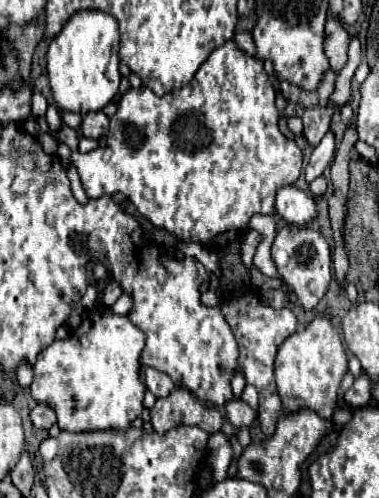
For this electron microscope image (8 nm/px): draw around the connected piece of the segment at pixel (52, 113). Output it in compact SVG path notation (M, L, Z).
M49 106L49 108L47 108L47 124L49 124L49 128L51 128L51 134L57 136L57 130L61 128L63 120L61 120L61 116L59 116L59 112L57 112L55 106Z

